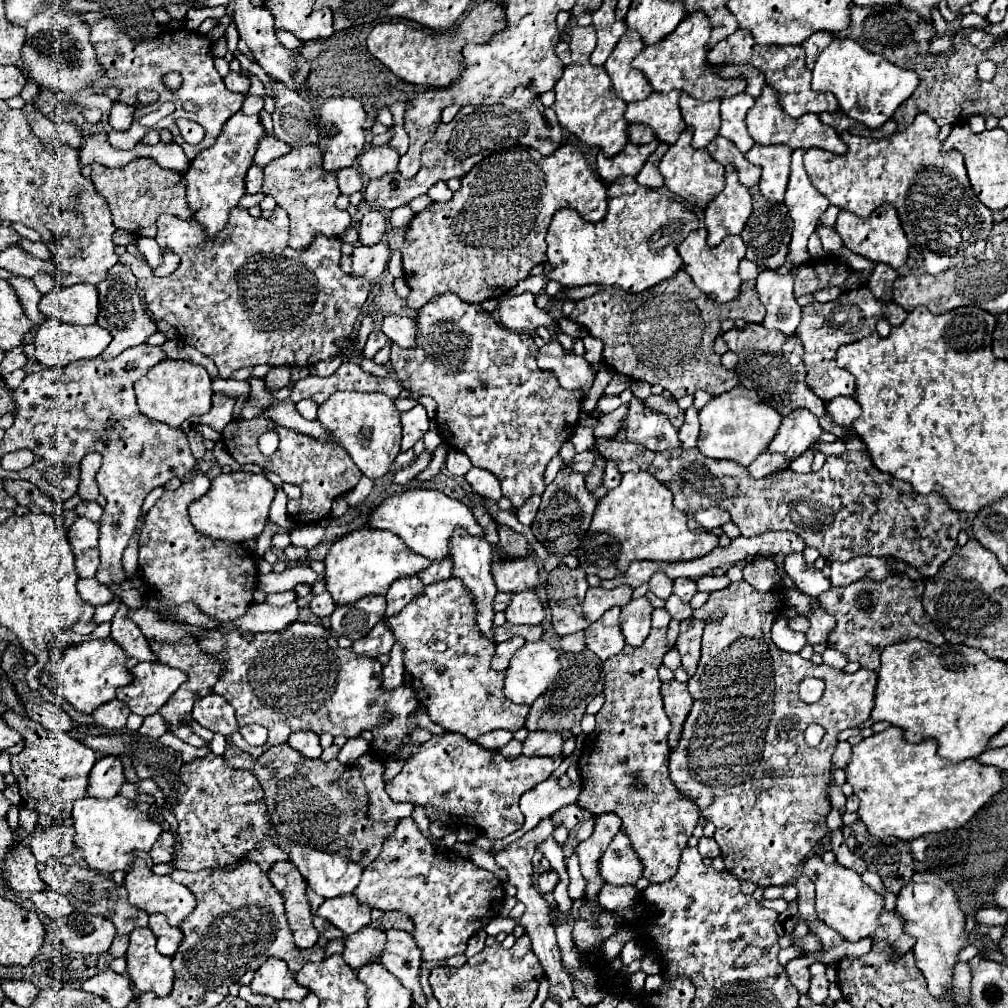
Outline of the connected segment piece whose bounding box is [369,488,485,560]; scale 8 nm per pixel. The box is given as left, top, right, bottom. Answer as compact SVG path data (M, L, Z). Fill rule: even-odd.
M417 488L405 494L395 494L383 500L373 512L371 512L371 522L369 526L381 528L381 530L391 530L399 534L399 538L417 554L429 558L429 560L443 560L449 556L449 540L457 528L463 528L471 536L485 536L485 528L477 522L473 516L471 508L465 506L459 500L449 498L447 494L439 490L425 490Z

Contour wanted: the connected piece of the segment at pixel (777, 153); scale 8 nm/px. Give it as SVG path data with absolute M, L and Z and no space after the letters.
M755 144L745 158L751 164L763 168L759 190L767 200L783 202L787 182L789 182L789 164L791 164L791 148L789 146L759 146Z

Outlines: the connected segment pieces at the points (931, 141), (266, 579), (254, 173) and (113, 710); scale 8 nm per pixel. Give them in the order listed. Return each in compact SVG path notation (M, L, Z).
M917 114L909 128L881 140L843 132L843 142L849 146L845 156L817 148L805 152L809 180L829 204L861 218L867 218L885 200L893 204L909 242L923 252L925 268L931 274L939 274L943 268L983 252L993 228L991 210L969 188L963 156L959 152L943 154L937 134L939 126L935 120L929 114Z
M291 566L283 570L281 574L267 574L259 576L257 588L265 594L275 594L275 592L287 592L293 590L297 584L315 584L317 574L309 566Z
M251 166L245 178L245 192L247 194L257 194L261 192L261 182L263 182L263 170Z
M111 700L111 704L103 704L103 708L97 708L93 712L93 718L103 728L119 730L119 728L125 728L129 714L131 710L125 704L119 704L119 700Z

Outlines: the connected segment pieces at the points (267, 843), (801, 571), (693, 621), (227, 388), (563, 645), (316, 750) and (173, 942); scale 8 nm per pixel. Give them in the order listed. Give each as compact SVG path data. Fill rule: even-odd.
M269 836L267 840L263 840L263 848L259 852L255 852L255 856L251 856L251 860L255 860L263 872L269 872L275 862L287 860L287 854L283 850L279 850Z
M789 554L785 556L785 570L793 578L795 586L811 596L819 596L827 588L831 588L831 582L821 574L821 570L815 570L813 564L807 564L803 554Z
M687 618L679 626L679 636L677 636L675 648L679 650L681 660L683 660L683 668L689 676L695 674L695 668L697 668L697 662L699 662L703 626L705 626L705 622L697 620L697 618Z
M217 376L217 378L213 378L213 390L239 398L239 396L249 396L249 390L251 388L249 388L249 382L247 380L245 382L237 382L237 380L231 380L231 378L223 380L223 378Z
M583 632L561 636L559 640L561 640L559 642L559 648L563 652L583 652L585 650L585 636L583 636Z
M303 730L303 732L295 732L289 736L289 744L297 750L297 752L303 752L303 756L307 758L319 758L323 748L319 744L319 736L311 730Z
M151 914L149 916L149 928L157 936L157 948L163 956L173 956L177 952L179 942L183 940L183 934L179 928L173 928L167 924L167 918L163 914Z

